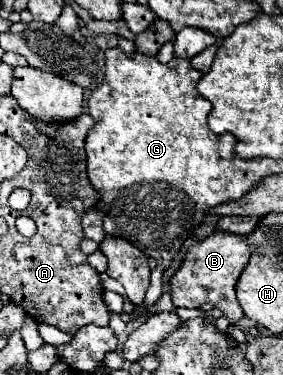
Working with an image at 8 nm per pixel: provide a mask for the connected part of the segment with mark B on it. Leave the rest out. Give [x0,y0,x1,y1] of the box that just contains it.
[171,232,251,324]

